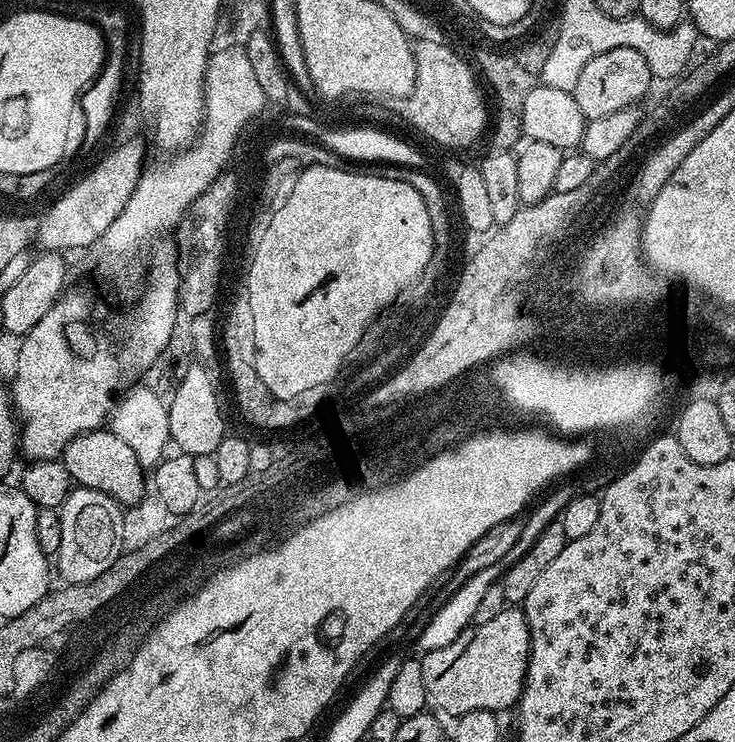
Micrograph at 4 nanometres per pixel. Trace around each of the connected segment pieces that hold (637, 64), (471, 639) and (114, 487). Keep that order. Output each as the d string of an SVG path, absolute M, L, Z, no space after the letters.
M633 48L606 50L606 54L598 54L598 58L590 58L586 66L582 66L582 74L578 74L578 82L572 91L572 97L578 102L578 110L582 110L585 121L603 118L605 114L614 114L614 110L622 110L639 105L640 99L654 84L650 66L646 66L646 58Z
M506 606L502 614L490 622L469 626L448 646L419 657L428 704L449 718L470 714L470 710L504 714L507 708L508 711L515 709L528 673L529 650L530 634L523 611L516 606Z
M110 430L87 432L74 438L66 446L62 462L79 487L102 490L102 494L114 498L121 506L136 505L146 496L146 470L138 462L134 450L130 450L130 446L126 446L126 442L122 442L122 438L118 438L118 434L114 434Z

